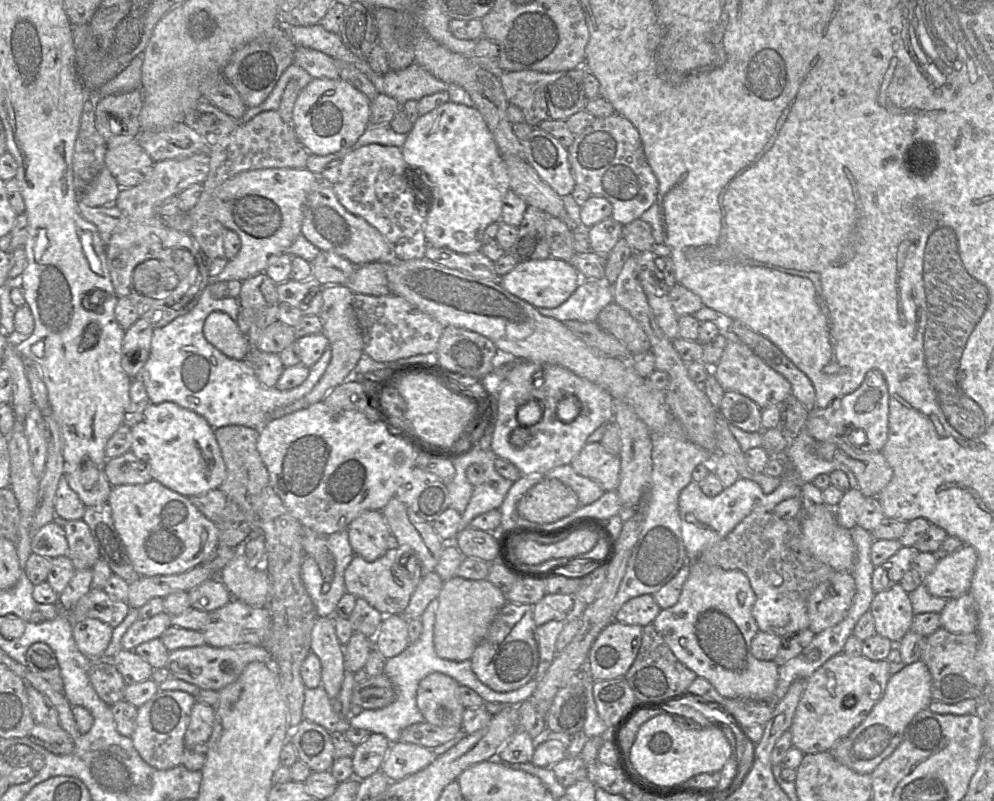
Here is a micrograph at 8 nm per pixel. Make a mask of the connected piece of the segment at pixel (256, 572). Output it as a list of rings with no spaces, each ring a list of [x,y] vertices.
[[[242,546],[236,547],[235,556],[219,572],[219,579],[232,598],[251,606],[266,607],[271,592],[269,574],[264,567],[248,566]]]

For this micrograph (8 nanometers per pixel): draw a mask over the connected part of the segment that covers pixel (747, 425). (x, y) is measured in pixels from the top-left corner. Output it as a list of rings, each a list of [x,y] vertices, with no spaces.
[[[725,391],[718,410],[731,425],[747,432],[762,431],[762,409],[745,395]]]

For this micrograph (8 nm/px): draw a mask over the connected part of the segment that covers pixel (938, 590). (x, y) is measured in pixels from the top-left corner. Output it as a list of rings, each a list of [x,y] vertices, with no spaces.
[[[964,545],[947,557],[939,559],[922,584],[932,595],[947,600],[963,596],[970,590],[977,560],[974,547]]]

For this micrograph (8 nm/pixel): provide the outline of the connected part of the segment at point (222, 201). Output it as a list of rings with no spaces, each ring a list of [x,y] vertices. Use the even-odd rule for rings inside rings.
[[[282,167],[243,171],[223,182],[215,191],[212,215],[226,229],[237,233],[241,247],[218,275],[209,277],[209,284],[246,280],[264,272],[272,256],[288,253],[289,247],[302,234],[307,195],[320,181],[320,175],[307,168]]]

